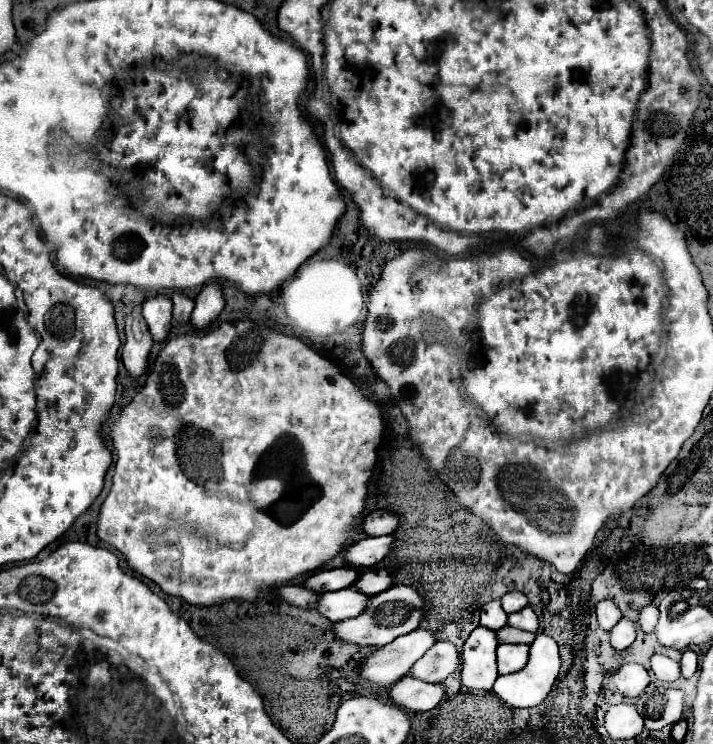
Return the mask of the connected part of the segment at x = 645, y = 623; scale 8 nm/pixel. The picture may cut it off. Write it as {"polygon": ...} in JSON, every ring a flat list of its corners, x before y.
{"polygon":[[647,604,643,606,643,610,639,612,639,626,643,632,653,632,655,630,655,624,657,624,657,618,659,618,659,610,655,604]]}

